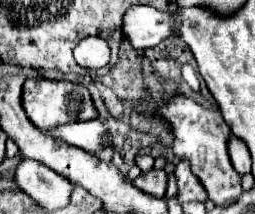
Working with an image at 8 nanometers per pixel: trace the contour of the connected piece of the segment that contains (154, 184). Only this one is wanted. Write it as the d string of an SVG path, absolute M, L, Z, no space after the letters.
M152 168L150 172L140 174L140 176L134 180L134 186L142 188L142 192L148 192L148 194L152 194L152 196L164 198L164 196L166 196L166 182L168 182L166 172Z

